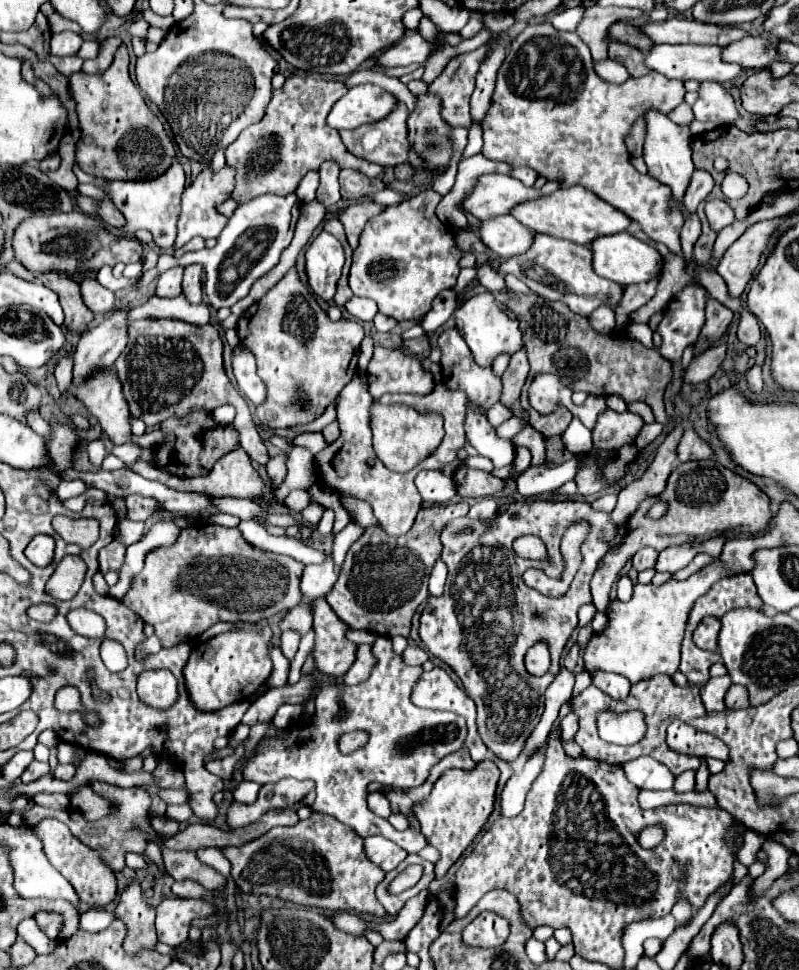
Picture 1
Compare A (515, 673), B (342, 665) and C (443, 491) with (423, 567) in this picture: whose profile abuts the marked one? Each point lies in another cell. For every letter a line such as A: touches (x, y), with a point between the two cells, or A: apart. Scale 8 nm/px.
A: touches (442, 544)
B: touches (336, 614)
C: touches (440, 503)

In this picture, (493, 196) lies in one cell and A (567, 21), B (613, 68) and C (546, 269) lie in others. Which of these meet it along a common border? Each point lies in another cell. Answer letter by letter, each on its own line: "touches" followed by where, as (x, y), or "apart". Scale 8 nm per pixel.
A: apart
B: apart
C: apart

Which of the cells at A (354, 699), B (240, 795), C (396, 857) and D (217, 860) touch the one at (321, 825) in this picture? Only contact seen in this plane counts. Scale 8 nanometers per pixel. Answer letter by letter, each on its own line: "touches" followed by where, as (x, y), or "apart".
A: touches (341, 822)
B: apart
C: touches (369, 858)
D: touches (228, 861)

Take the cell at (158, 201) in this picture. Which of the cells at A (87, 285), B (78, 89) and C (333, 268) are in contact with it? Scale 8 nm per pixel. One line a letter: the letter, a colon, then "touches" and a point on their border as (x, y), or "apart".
A: apart
B: touches (143, 178)
C: apart

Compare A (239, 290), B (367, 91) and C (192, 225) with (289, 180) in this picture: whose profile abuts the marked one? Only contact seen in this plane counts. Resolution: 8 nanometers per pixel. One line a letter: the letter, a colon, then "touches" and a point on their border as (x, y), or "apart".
A: touches (264, 194)
B: touches (331, 109)
C: touches (234, 179)

